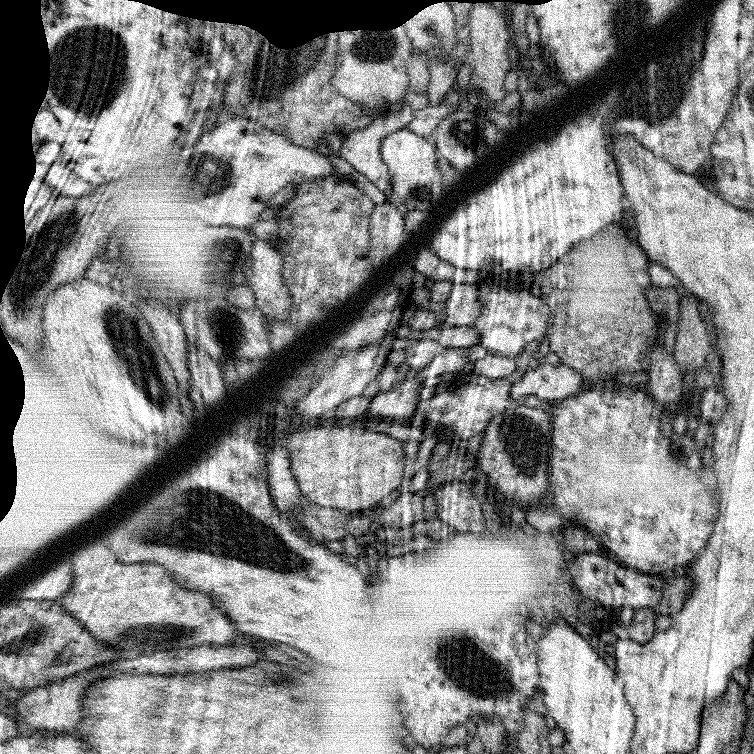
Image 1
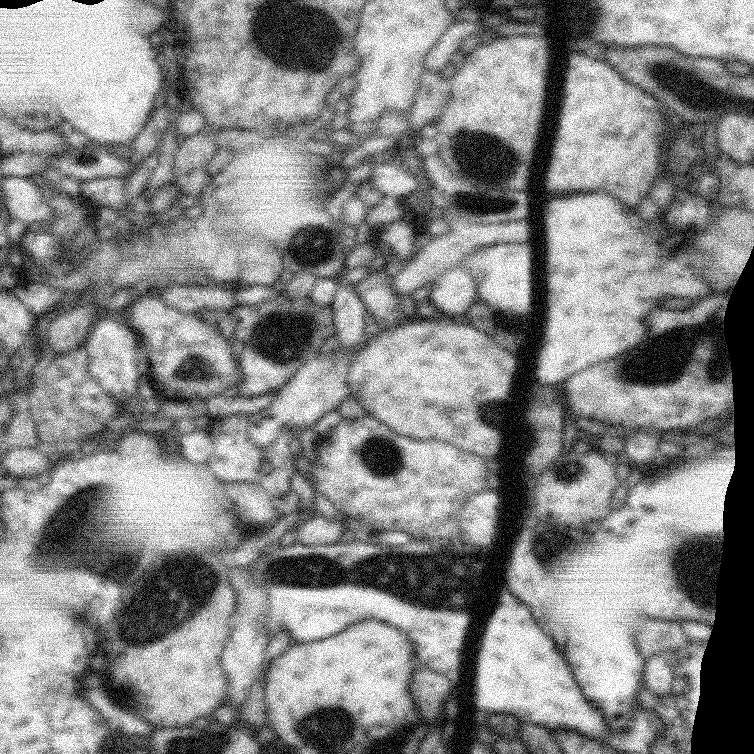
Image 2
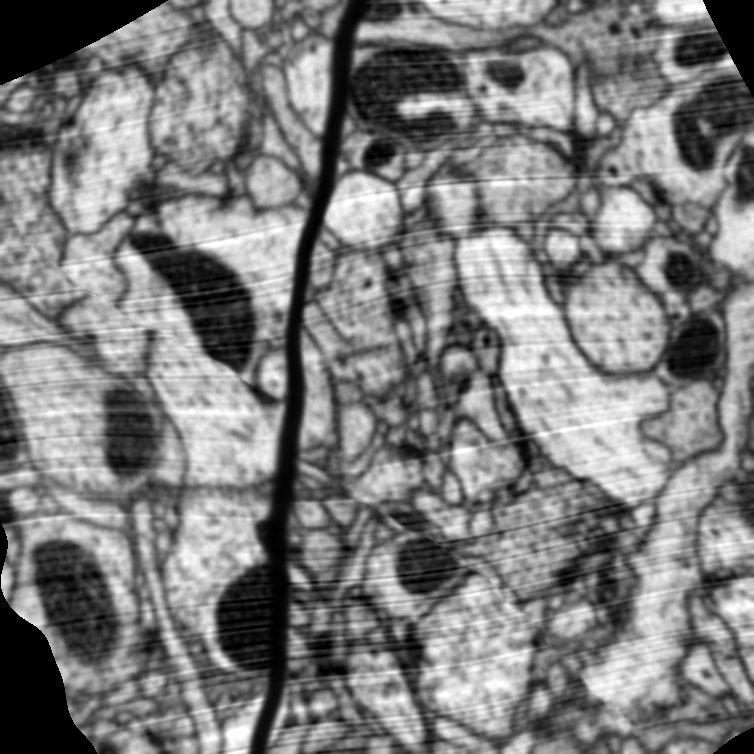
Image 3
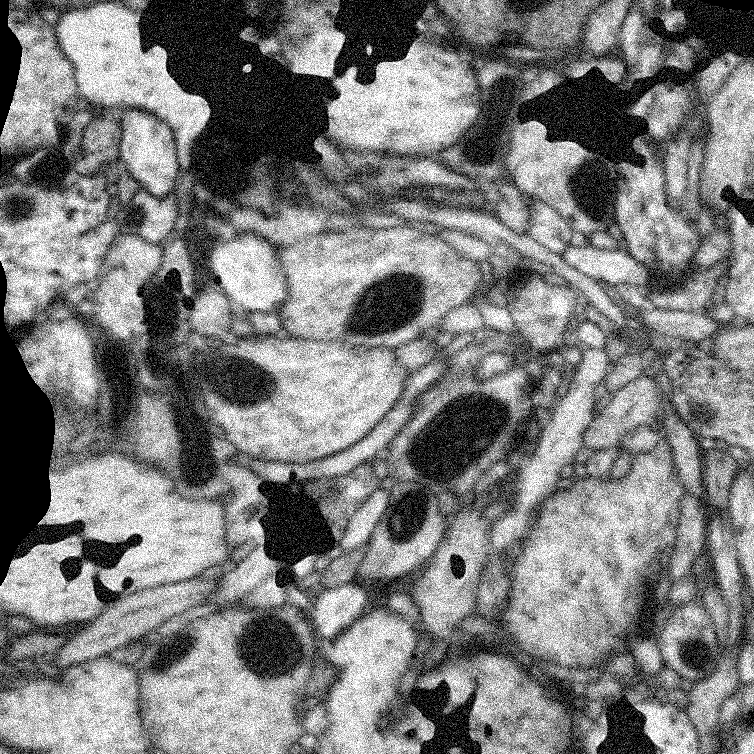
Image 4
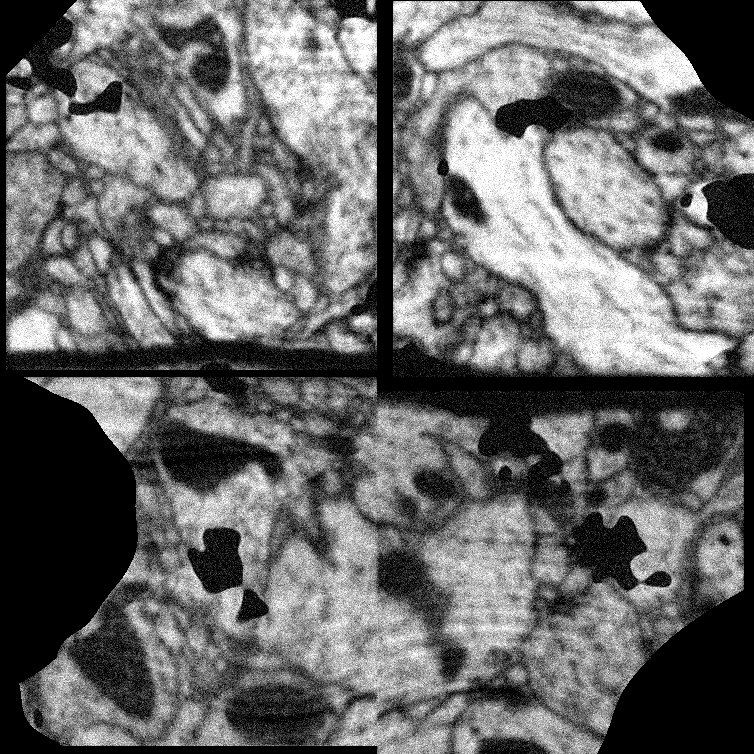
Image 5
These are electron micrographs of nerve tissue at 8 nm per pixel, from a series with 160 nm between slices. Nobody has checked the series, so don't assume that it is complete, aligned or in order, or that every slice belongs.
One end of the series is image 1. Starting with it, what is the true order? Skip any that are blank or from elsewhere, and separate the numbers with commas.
1, 3, 5, 2, 4

